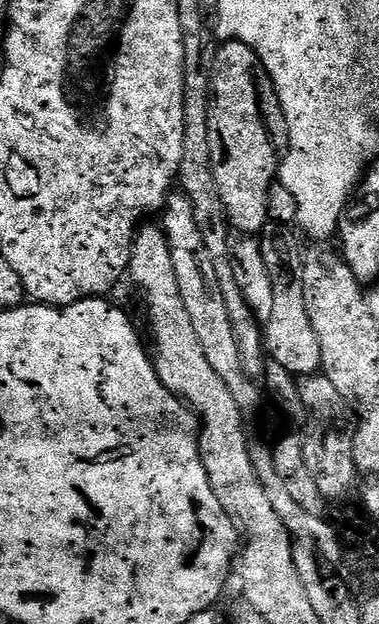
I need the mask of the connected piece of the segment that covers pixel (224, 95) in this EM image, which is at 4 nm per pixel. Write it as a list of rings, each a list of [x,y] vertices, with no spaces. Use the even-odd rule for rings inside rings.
[[[225,43],[218,48],[217,62],[213,65],[213,78],[211,79],[211,93],[209,94],[209,118],[207,119],[207,127],[209,128],[209,146],[211,147],[211,167],[213,168],[213,178],[215,179],[215,187],[221,196],[221,202],[225,208],[225,214],[229,217],[230,226],[234,230],[237,229],[241,235],[257,235],[265,228],[269,221],[269,212],[267,211],[267,199],[269,198],[269,188],[271,188],[278,180],[281,172],[281,161],[285,157],[285,151],[289,148],[289,132],[287,131],[287,123],[283,115],[283,107],[279,103],[279,95],[273,86],[273,80],[269,78],[269,73],[261,65],[261,60],[257,57],[253,50],[240,43]]]

